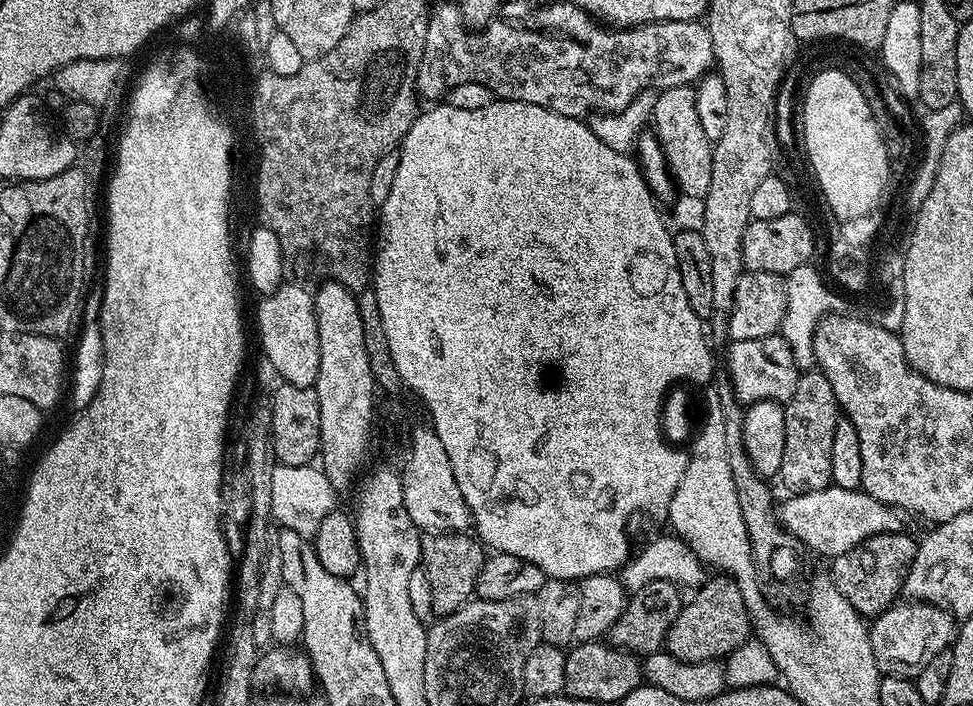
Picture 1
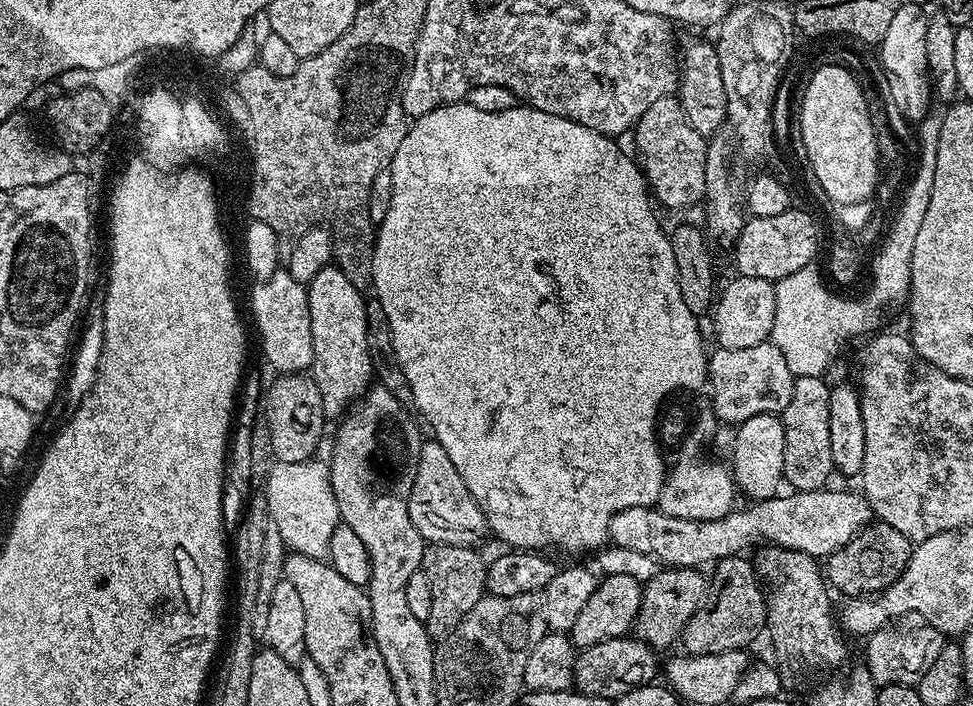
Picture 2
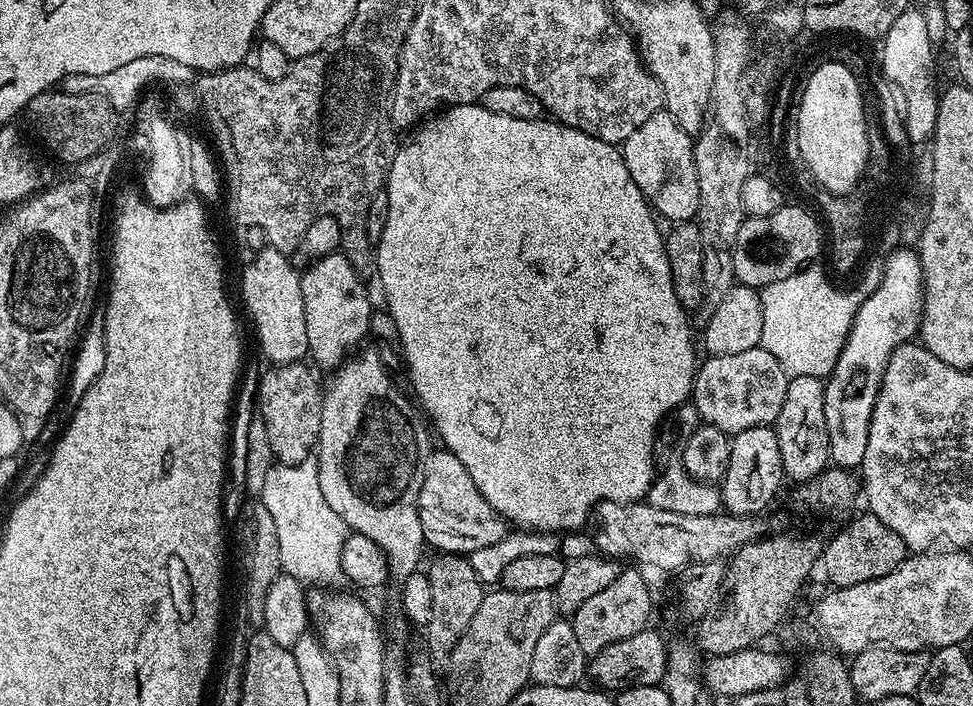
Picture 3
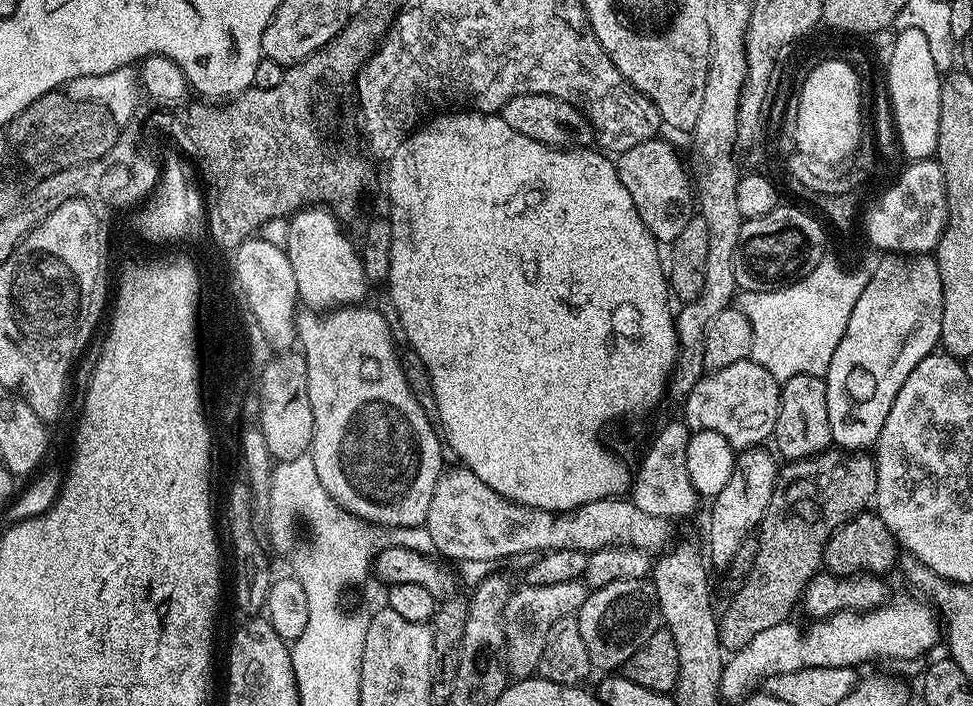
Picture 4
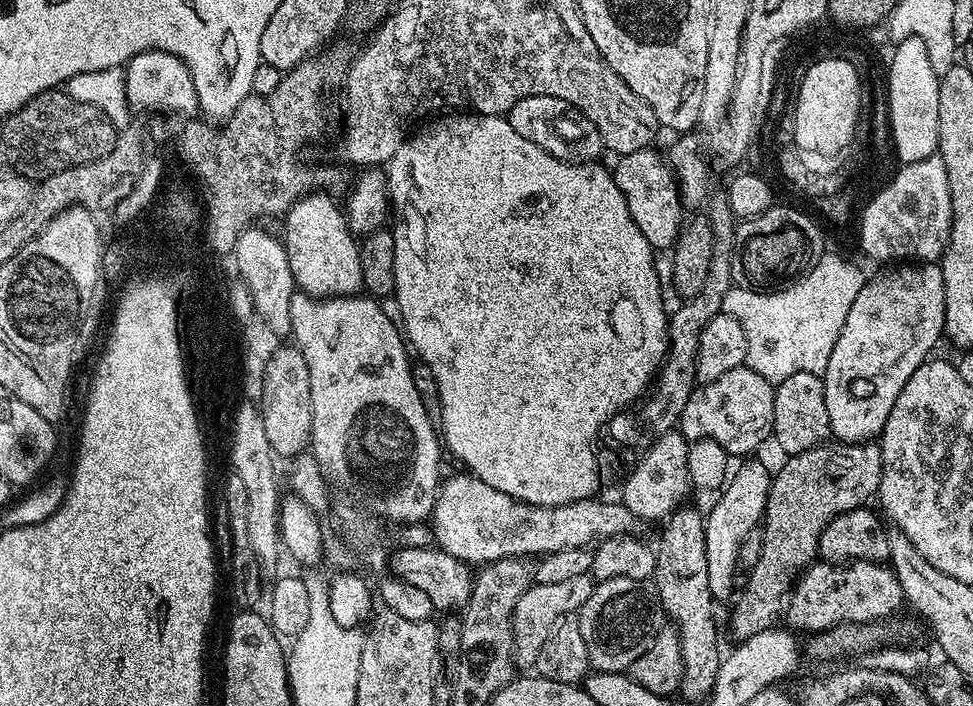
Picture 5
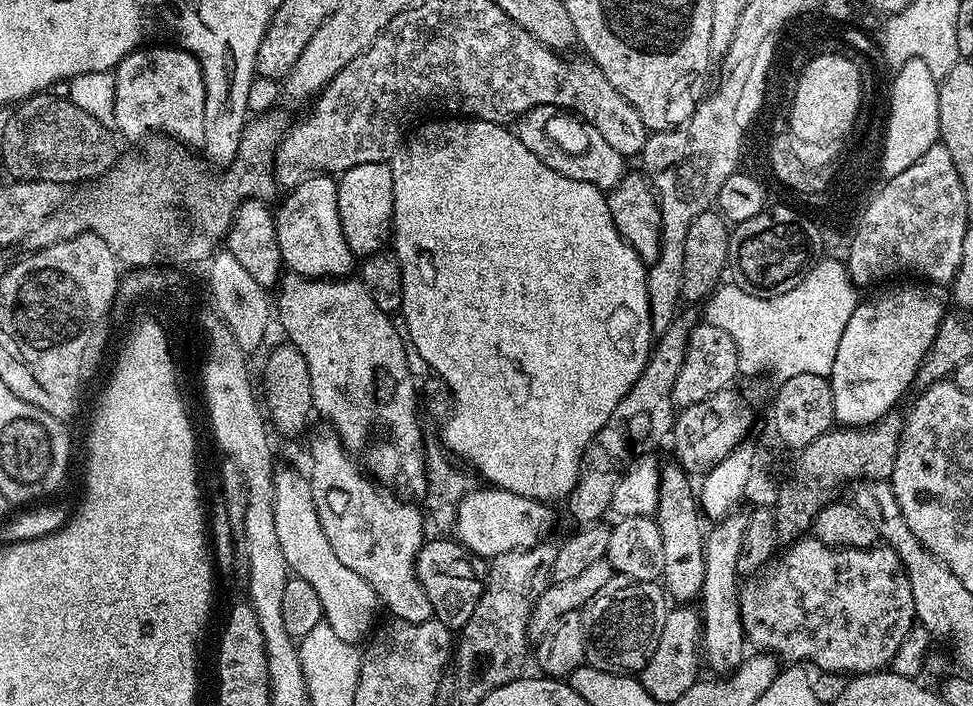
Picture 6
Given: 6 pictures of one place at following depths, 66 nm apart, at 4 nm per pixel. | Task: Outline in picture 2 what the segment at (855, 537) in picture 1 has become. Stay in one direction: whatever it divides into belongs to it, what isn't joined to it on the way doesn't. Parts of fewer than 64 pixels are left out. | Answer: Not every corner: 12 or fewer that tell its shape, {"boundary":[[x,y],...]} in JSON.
{"boundary":[[792,490],[717,520],[613,514],[615,547],[674,568],[757,542],[827,558],[874,520],[859,491]]}

